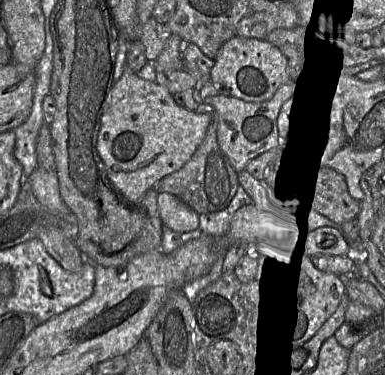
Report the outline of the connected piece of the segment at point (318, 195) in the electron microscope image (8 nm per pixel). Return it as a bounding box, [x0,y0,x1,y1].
[311,168,360,225]

